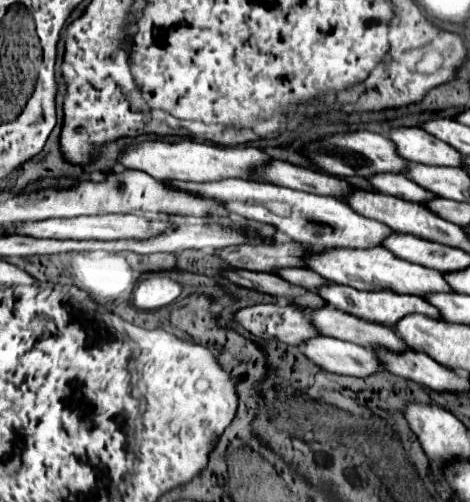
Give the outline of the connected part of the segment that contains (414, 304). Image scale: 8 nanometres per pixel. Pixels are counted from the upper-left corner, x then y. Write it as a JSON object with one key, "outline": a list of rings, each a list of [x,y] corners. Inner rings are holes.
{"outline":[[[330,284],[318,290],[318,294],[332,306],[336,306],[338,310],[344,310],[346,314],[352,314],[356,318],[368,320],[368,322],[376,322],[376,324],[388,324],[394,326],[398,320],[402,320],[408,314],[424,314],[428,318],[442,318],[440,312],[436,310],[436,306],[432,306],[430,302],[426,302],[420,296],[402,296],[396,292],[384,292],[384,290],[374,290],[374,292],[362,292],[350,286],[340,286],[340,284]]]}

